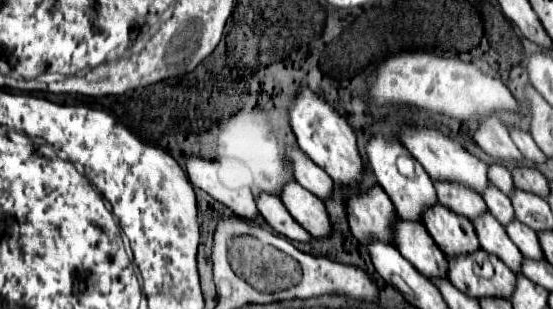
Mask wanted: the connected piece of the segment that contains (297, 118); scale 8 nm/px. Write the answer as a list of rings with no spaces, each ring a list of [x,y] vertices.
[[[301,89],[299,97],[295,97],[291,109],[289,109],[289,119],[293,133],[297,137],[297,143],[301,145],[301,151],[311,157],[313,163],[317,163],[329,177],[343,185],[359,185],[363,179],[363,159],[357,149],[357,137],[347,125],[345,117],[339,115],[329,103],[325,103],[323,97],[315,95],[311,89]]]

